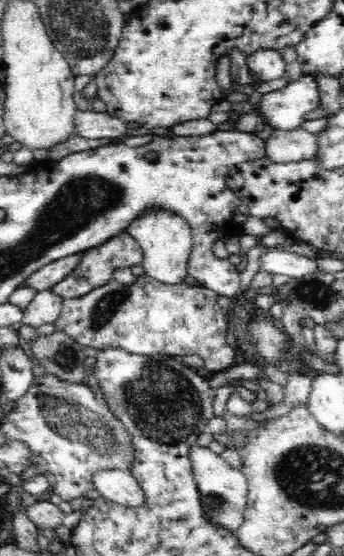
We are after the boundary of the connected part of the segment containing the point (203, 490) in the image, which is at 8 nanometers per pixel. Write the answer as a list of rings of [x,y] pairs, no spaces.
[[[197,444],[191,446],[189,458],[194,479],[201,494],[203,513],[207,514],[209,522],[234,533],[243,524],[246,512],[248,482],[245,473],[231,467],[220,455],[213,453],[209,447],[199,447]]]

